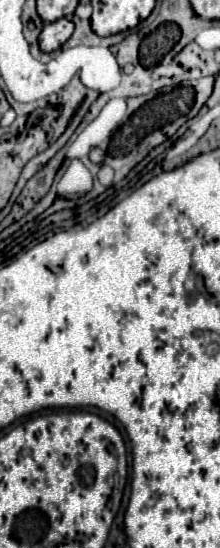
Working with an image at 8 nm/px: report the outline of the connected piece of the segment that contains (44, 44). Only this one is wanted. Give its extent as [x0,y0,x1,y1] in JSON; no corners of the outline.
[38,19,74,53]

